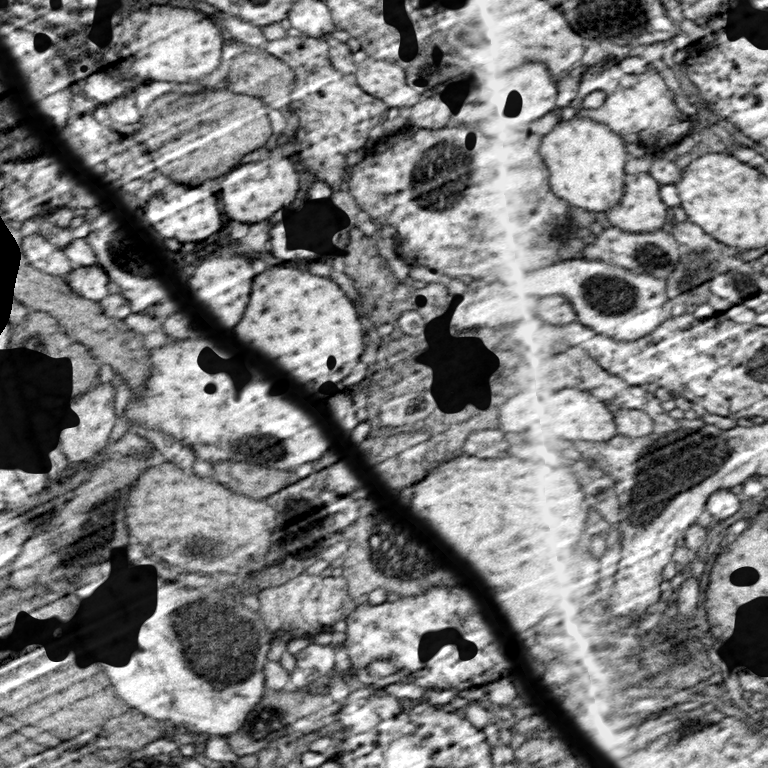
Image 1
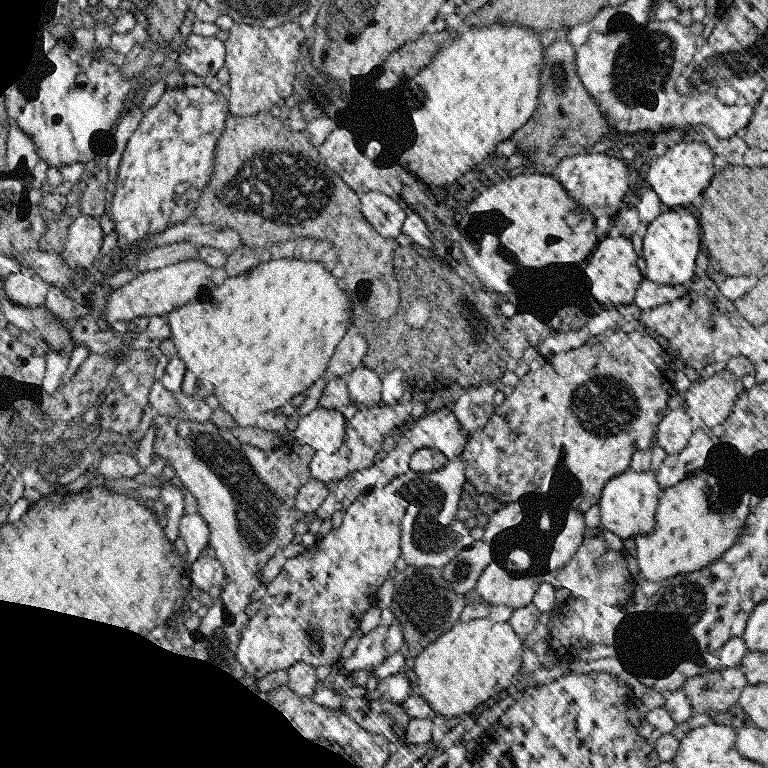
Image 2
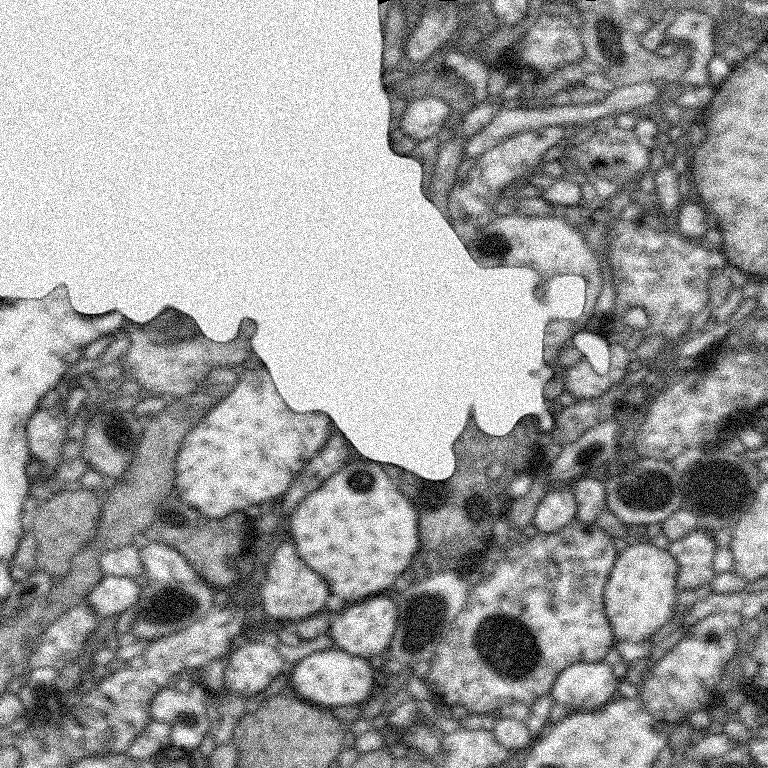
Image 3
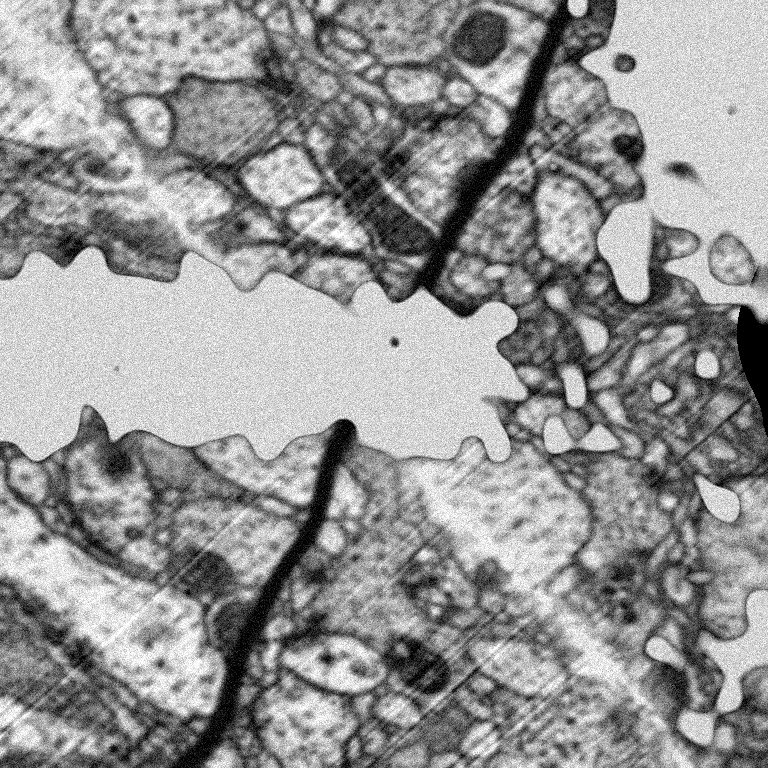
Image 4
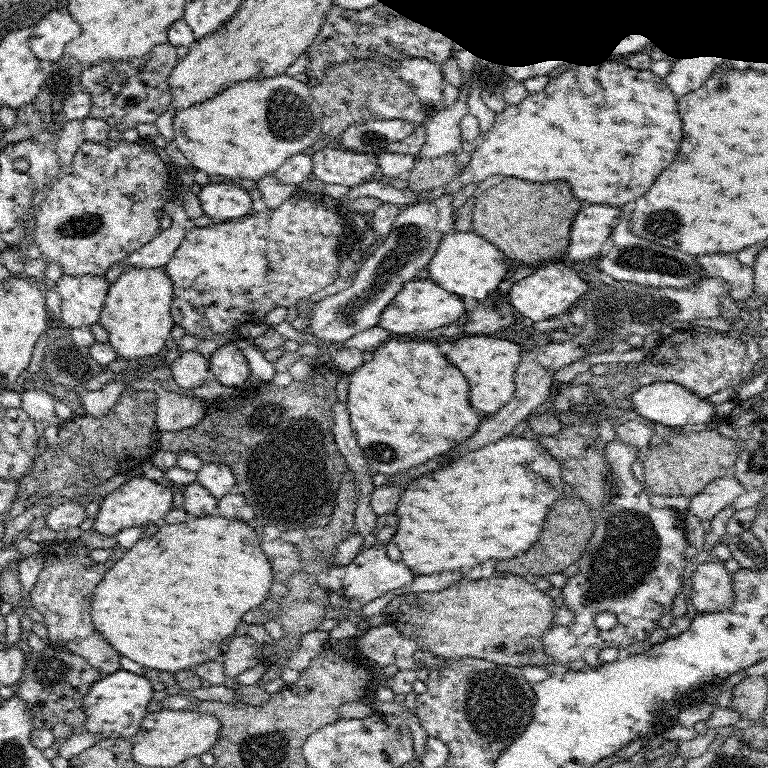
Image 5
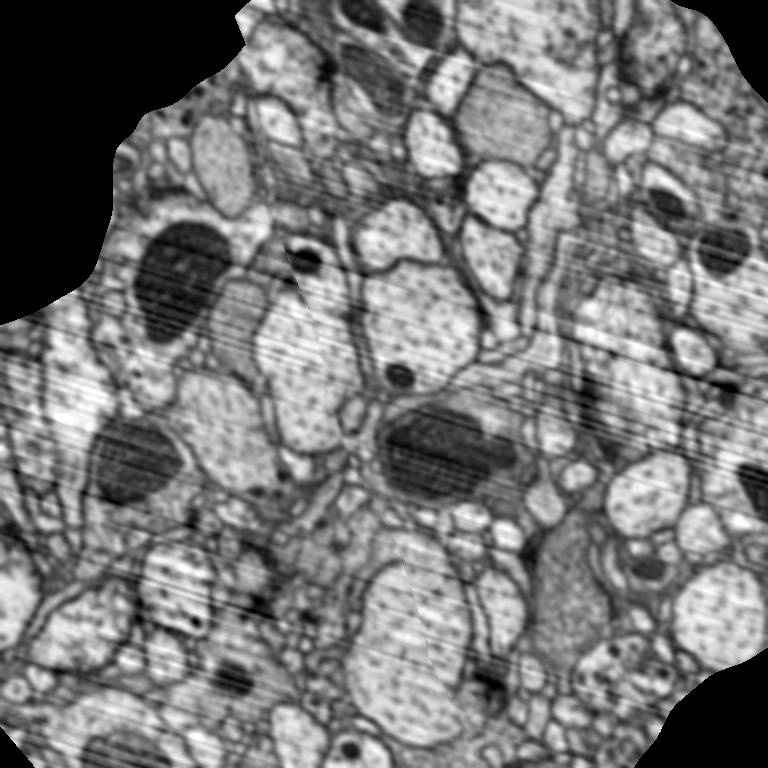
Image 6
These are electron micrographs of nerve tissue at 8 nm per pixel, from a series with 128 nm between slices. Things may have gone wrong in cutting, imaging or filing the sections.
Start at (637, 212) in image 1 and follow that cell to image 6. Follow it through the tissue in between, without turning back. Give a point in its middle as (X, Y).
(699, 529)

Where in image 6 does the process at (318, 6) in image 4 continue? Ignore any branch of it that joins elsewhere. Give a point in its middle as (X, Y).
(680, 120)

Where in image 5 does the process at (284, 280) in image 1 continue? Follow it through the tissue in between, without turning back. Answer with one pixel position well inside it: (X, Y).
(407, 406)

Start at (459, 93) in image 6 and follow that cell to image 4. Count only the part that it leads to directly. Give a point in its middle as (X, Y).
(151, 117)

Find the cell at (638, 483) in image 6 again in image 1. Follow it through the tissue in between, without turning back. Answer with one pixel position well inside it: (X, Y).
(588, 162)

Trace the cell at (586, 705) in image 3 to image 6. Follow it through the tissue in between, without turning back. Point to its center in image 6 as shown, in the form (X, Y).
(692, 353)

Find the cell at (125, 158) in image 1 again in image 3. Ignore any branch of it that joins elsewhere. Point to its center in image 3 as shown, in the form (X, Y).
(180, 764)

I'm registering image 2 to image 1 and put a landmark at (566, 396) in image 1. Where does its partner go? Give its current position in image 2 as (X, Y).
(341, 432)

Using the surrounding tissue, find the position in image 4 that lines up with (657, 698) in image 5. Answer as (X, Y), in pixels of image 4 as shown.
(77, 607)

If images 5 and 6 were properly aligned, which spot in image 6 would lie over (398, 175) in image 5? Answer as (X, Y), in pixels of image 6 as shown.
(611, 193)

